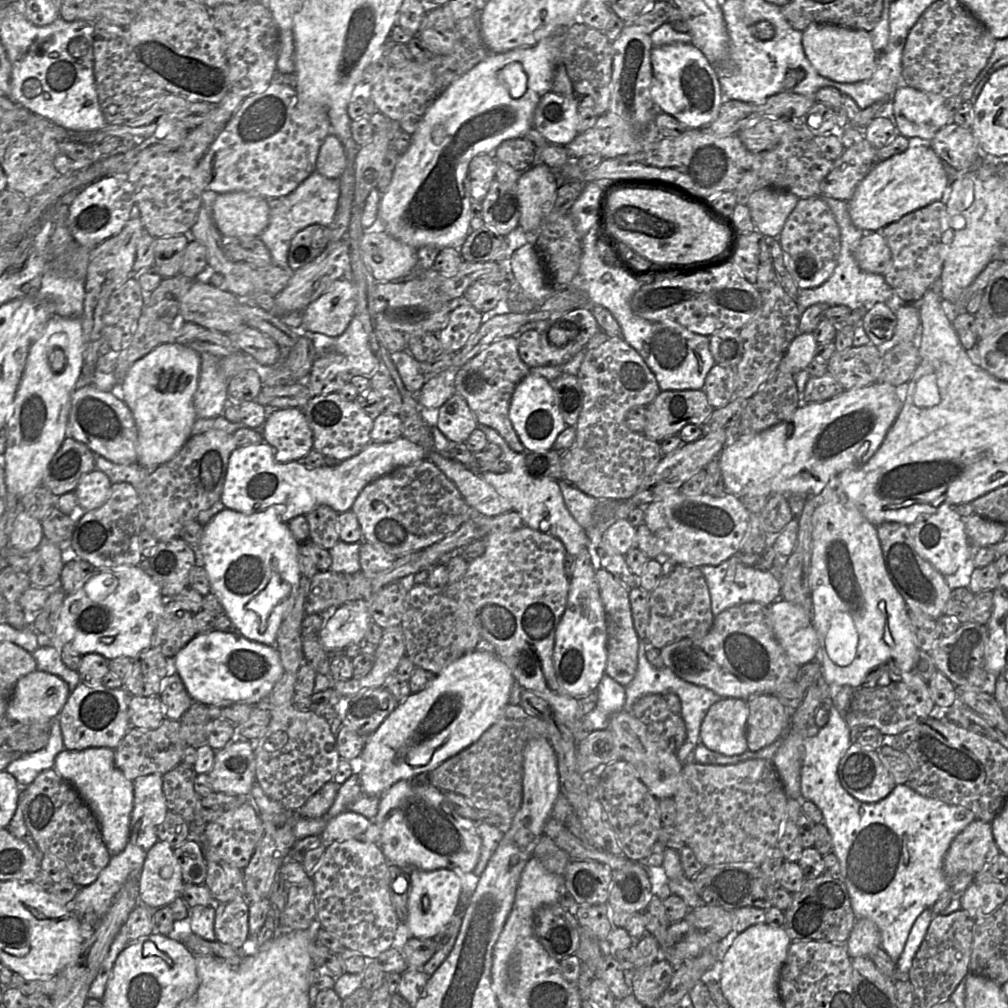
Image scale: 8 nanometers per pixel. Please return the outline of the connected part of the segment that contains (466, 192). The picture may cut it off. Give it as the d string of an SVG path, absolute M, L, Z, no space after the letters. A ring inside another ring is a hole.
M557 33L553 36L542 39L532 47L523 47L507 52L492 53L484 60L476 64L468 72L453 81L447 88L442 90L442 92L421 117L417 130L411 135L411 142L408 150L401 155L396 164L390 185L386 191L381 194L378 208L378 218L383 223L384 231L387 234L414 249L418 249L423 246L434 246L437 248L461 248L470 233L470 206L472 199L470 196L470 181L468 178L469 164L477 155L492 154L497 147L507 139L517 137L525 138L525 134L531 127L533 127L534 112L541 97L551 91L559 49L560 35Z

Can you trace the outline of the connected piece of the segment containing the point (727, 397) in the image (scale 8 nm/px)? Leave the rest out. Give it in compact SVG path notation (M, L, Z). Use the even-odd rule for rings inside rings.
M716 363L706 376L703 390L716 409L734 398L735 369Z

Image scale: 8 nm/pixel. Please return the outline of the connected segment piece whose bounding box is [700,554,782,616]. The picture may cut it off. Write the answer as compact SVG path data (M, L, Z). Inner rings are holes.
M739 554L730 557L718 566L700 567L708 584L711 596L711 609L714 616L722 611L747 602L757 602L770 606L781 597L782 584L770 571L749 567L742 563Z

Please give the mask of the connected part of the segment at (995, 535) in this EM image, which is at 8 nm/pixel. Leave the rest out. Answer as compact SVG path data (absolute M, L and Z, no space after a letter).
M977 514L963 519L965 519L966 534L973 549L994 546L1005 536L1006 524L989 520Z

